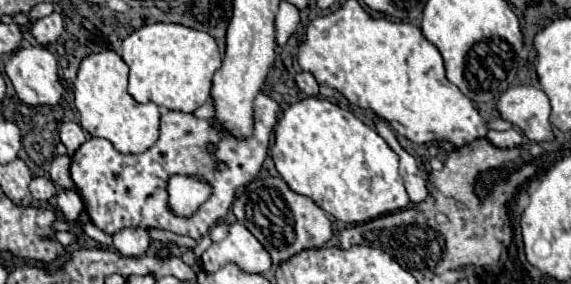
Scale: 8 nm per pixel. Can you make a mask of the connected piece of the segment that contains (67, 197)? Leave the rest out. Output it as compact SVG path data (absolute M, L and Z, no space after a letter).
M59 189L57 203L59 203L59 209L63 211L67 221L79 221L81 213L83 213L83 201L81 201L81 197L75 191Z

